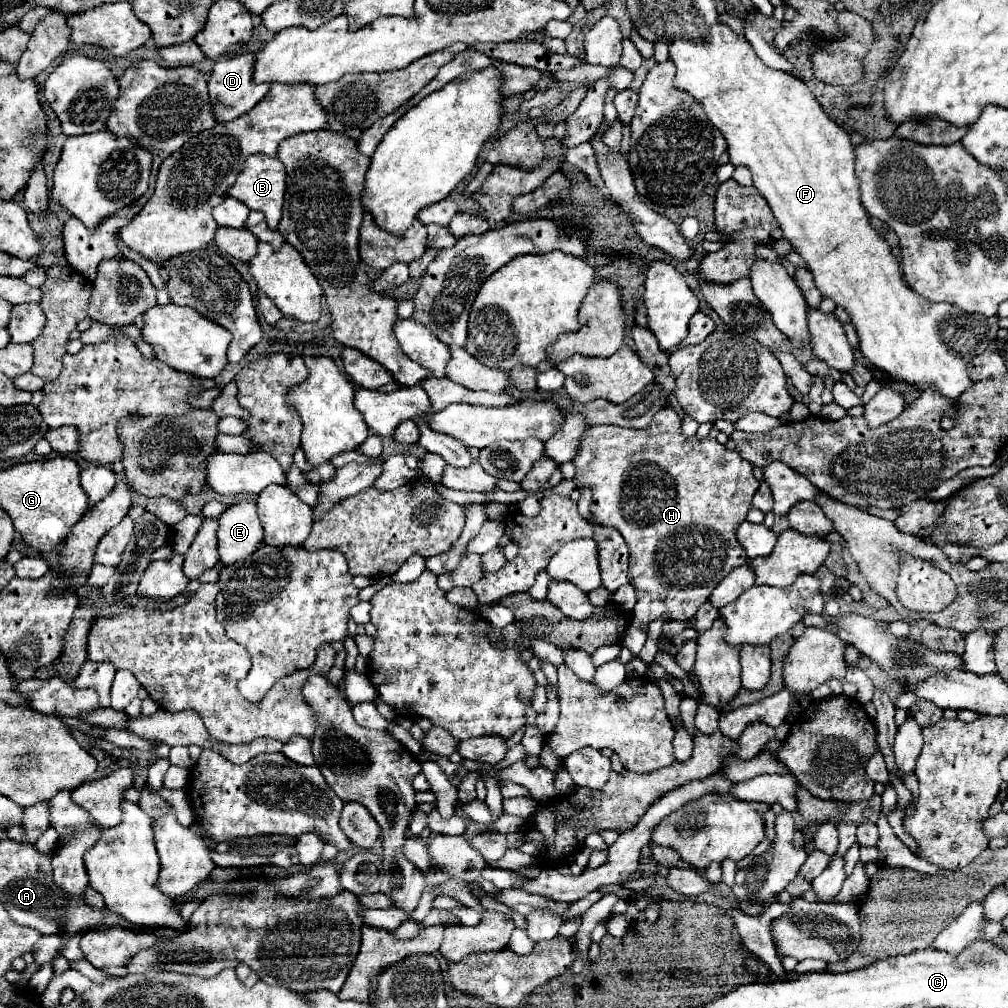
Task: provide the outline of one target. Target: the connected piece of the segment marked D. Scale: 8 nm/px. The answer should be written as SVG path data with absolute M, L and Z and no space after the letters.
M239 54L233 58L221 58L213 64L207 86L213 104L213 116L217 122L229 122L247 114L267 94L271 84L253 82L253 62L255 62L255 54Z

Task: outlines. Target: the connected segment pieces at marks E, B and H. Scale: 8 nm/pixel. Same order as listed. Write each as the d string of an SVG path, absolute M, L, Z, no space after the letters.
M241 500L227 506L217 522L219 558L223 564L243 562L263 542L263 528L257 516L255 500Z
M255 154L247 158L243 170L237 176L237 182L229 190L229 196L243 202L249 210L259 210L265 214L265 220L271 230L277 230L283 210L283 196L285 196L285 168L277 158L267 158L265 154Z
M665 406L661 408L651 424L643 430L635 430L635 428L619 428L619 426L589 426L583 434L583 440L581 440L581 450L579 454L575 456L575 466L577 466L577 474L575 474L575 480L577 480L577 488L585 488L589 486L593 490L593 502L591 502L591 524L599 524L599 526L611 526L615 530L619 530L619 534L625 538L627 546L629 546L629 582L631 586L635 588L635 594L637 594L637 604L633 608L633 624L629 626L625 638L623 638L623 644L633 652L633 654L639 654L643 644L645 644L645 628L649 622L657 620L657 618L671 618L671 620L691 620L697 612L697 608L709 598L711 590L735 568L743 566L747 562L747 554L743 550L743 546L737 542L737 528L741 526L741 522L745 522L745 516L747 516L747 510L751 508L751 498L755 494L755 490L759 488L759 480L753 476L753 466L741 458L741 454L737 450L729 450L725 448L723 444L719 444L713 436L707 436L707 438L685 438L679 430L681 422L679 422L679 416L673 412L673 408Z

